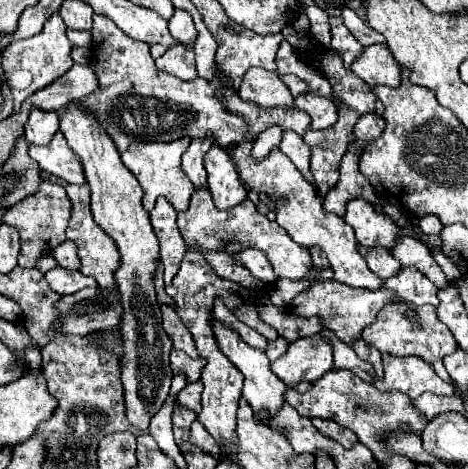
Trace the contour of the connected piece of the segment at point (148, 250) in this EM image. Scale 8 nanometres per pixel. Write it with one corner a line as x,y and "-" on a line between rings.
76,102
68,104
64,114
60,116
60,130
68,140
70,148
80,156
88,186
92,190
92,216
96,224
116,242
120,252
120,266
114,272
114,280
118,286
118,294
122,300
122,338
126,340
126,352
120,360
120,380
124,388
126,402
126,418
138,430
148,430
150,418
162,408
170,392
170,350
172,340
162,328
162,312
160,302
154,292
154,272
160,260
158,238
152,230
148,212
142,206
142,188
136,176
122,164
120,154
112,142
112,138
98,126
94,118
90,118
84,110
78,108

